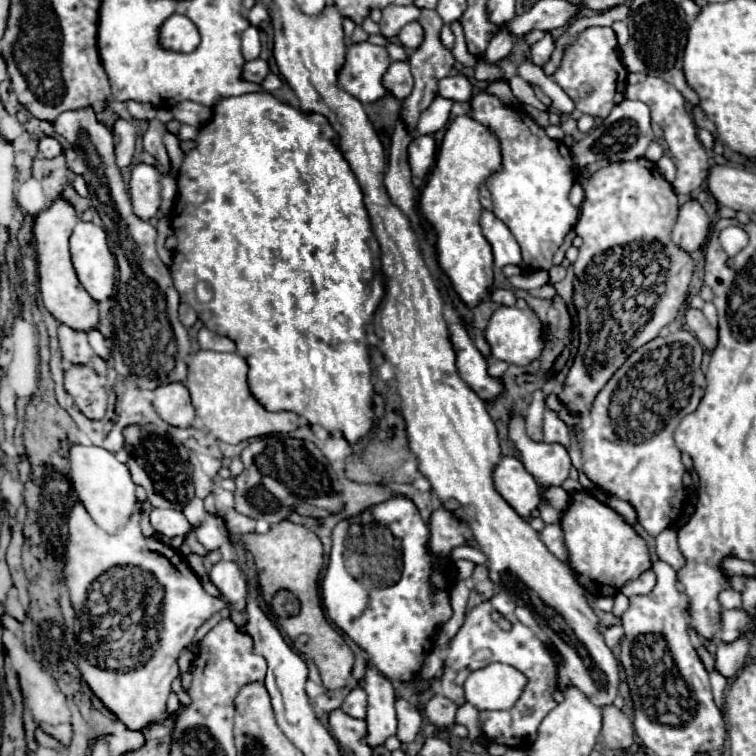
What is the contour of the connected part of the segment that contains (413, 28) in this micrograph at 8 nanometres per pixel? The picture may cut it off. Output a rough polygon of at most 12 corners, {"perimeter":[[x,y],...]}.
{"perimeter":[[410,22],[398,32],[404,48],[418,48],[424,30]]}

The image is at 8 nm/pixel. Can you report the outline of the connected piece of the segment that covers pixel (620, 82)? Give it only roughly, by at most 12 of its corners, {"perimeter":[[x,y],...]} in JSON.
{"perimeter":[[612,28],[564,48],[552,80],[576,108],[606,118],[628,72]]}

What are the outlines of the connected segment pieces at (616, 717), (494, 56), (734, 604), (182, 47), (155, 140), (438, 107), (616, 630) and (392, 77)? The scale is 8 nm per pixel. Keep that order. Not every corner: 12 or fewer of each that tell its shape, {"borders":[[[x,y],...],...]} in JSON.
{"borders":[[[616,706],[602,708],[600,740],[610,750],[634,742],[634,726]],[[502,30],[490,40],[484,60],[498,64],[512,52],[512,36]],[[732,588],[718,596],[722,608],[740,608],[740,592]],[[174,14],[162,24],[166,50],[192,52],[200,34],[192,20]],[[150,120],[144,150],[158,160],[164,172],[172,170],[162,142],[162,122]],[[436,96],[418,120],[418,134],[446,126],[452,104]],[[610,626],[604,630],[608,646],[620,644],[622,626]],[[392,62],[384,86],[396,98],[414,88],[408,62]]]}

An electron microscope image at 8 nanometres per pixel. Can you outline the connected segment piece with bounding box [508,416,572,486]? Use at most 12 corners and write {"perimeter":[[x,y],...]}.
{"perimeter":[[524,420],[508,430],[540,486],[562,484],[572,462],[564,446],[530,440]]}

